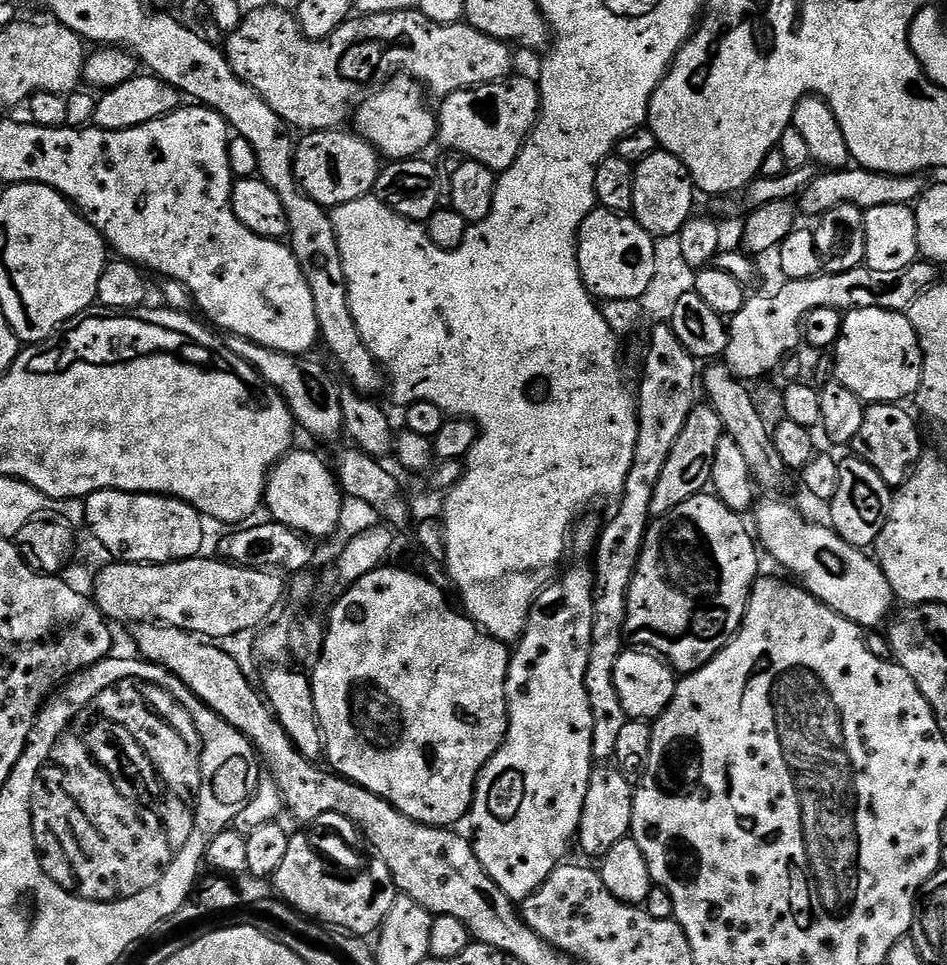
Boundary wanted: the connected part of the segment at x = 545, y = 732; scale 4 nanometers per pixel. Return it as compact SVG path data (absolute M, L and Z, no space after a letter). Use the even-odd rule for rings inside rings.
M572 568L568 576L561 575L559 579L548 585L536 599L531 614L528 616L528 625L524 628L524 635L520 637L511 653L508 662L508 681L506 682L506 694L508 695L508 733L504 736L504 742L498 751L489 759L487 766L480 772L480 777L476 779L476 793L472 795L472 806L470 809L470 821L476 827L476 840L474 847L478 862L490 874L490 878L501 890L509 896L513 902L522 902L530 898L550 878L550 874L555 868L560 867L564 856L568 852L568 843L573 843L580 826L580 815L584 809L584 799L588 793L588 783L594 771L594 761L592 759L592 727L594 718L592 717L592 707L590 698L586 690L586 662L590 654L590 642L592 641L592 619L594 618L594 606L592 605L592 582L593 573L584 568Z

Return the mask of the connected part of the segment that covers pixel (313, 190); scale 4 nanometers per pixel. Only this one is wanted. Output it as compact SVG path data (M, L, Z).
M348 130L301 135L296 145L296 156L292 160L294 174L302 191L329 210L369 195L376 187L382 167L382 157L369 140L355 131L344 131Z

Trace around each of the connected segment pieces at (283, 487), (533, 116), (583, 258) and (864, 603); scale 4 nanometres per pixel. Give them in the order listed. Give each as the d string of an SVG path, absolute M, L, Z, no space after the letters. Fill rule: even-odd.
M293 450L281 458L268 474L268 485L264 487L263 507L273 521L301 536L330 538L336 533L339 515L342 514L345 495L340 491L336 473L320 456L312 452Z
M513 74L497 84L483 84L467 92L443 97L438 107L438 140L449 152L482 162L499 174L518 158L532 129L540 119L540 85L528 76Z
M598 206L582 222L580 237L576 239L580 277L597 301L641 301L654 275L655 244L653 236L631 215Z
M764 500L759 504L760 501L754 508L754 513L756 512L754 532L763 551L765 548L786 571L793 572L797 576L793 577L802 582L802 587L809 594L821 600L830 610L842 614L842 618L854 622L862 630L876 628L880 623L883 625L889 619L893 611L892 604L894 605L892 587L879 563L865 549L850 546L850 542L842 539L827 523L815 524L814 521L807 520L798 509L791 508L782 500Z

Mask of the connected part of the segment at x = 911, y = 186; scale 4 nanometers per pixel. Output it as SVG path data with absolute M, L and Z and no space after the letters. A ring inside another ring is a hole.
M849 166L839 170L828 170L817 175L812 185L799 197L798 204L808 216L813 218L834 210L843 204L854 204L857 208L865 210L874 206L898 206L899 204L915 205L924 194L925 181L919 175L891 176L881 172L867 172L859 166Z

